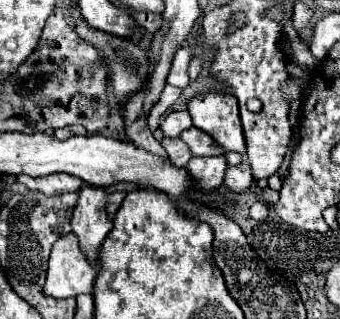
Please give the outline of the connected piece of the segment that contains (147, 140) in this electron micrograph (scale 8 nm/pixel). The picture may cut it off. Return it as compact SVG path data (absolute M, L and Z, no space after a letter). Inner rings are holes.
M138 118L136 122L126 122L126 134L128 134L128 138L130 138L138 148L144 148L144 150L148 150L148 152L152 152L152 154L156 154L156 156L166 158L166 152L164 152L164 148L160 146L160 142L152 136L146 118Z

